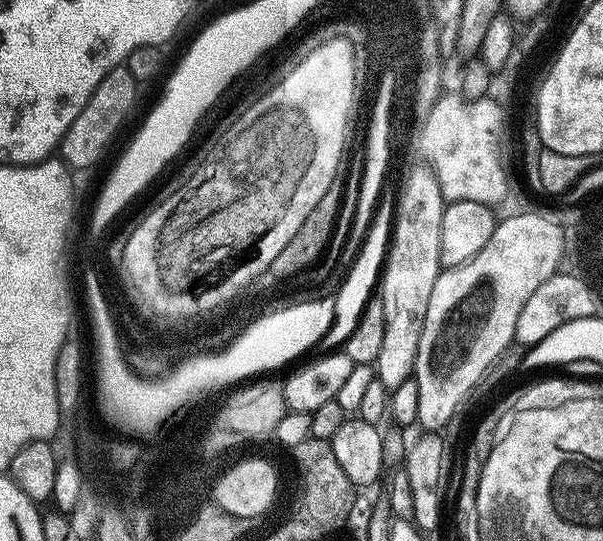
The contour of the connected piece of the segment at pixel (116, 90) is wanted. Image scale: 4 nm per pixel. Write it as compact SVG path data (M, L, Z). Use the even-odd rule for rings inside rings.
M126 65L111 70L91 95L86 108L75 118L58 148L61 160L71 169L86 169L102 155L110 139L129 113L136 99L136 79Z

